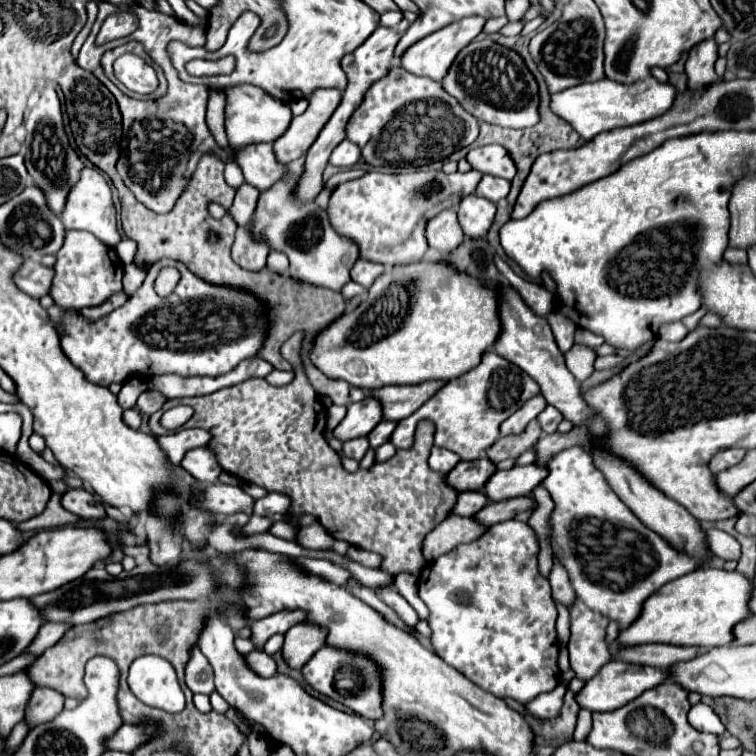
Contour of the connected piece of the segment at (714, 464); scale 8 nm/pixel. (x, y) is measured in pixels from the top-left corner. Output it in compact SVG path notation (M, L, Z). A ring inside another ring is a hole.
M724 449L724 451L718 451L712 461L710 461L710 471L712 473L720 473L720 471L726 471L734 465L738 465L746 455L746 449Z

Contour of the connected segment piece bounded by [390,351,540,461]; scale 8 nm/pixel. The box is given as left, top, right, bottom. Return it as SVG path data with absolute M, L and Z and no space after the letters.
M484 353L478 367L466 375L448 381L432 399L428 399L416 413L402 419L392 433L392 443L398 449L408 449L414 441L414 429L420 419L432 419L436 425L434 445L458 453L464 461L474 461L500 437L500 423L516 413L528 399L540 393L538 383L530 379L522 369L514 367L498 353Z

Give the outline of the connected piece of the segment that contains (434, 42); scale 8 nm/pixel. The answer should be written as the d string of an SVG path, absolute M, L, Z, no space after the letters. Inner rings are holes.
M466 17L466 19L450 23L438 31L434 31L434 35L426 35L426 39L420 39L420 43L414 43L414 47L408 47L402 53L400 63L406 71L410 71L414 75L424 75L434 81L440 81L448 73L456 55L482 31L482 27L484 27L482 17Z

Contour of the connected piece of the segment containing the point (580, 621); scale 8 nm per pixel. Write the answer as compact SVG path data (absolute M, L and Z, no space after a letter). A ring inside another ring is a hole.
M576 599L570 607L570 667L576 671L578 679L590 679L606 665L612 655L606 645L606 625L608 617L590 611L586 605Z

